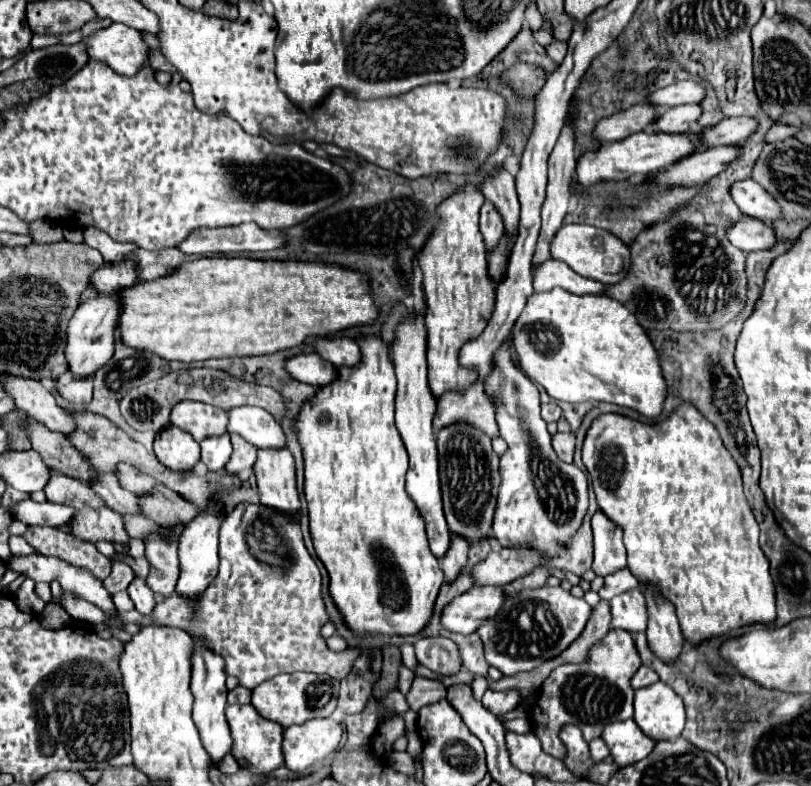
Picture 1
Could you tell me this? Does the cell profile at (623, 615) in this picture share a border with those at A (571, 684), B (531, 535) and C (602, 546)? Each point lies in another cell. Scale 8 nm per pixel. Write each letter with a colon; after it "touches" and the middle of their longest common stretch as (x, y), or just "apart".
A: touches (621, 629)
B: apart
C: apart

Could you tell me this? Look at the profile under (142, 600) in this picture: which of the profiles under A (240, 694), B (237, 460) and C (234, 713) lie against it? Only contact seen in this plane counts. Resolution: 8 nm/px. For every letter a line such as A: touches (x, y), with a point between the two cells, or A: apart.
A: apart
B: apart
C: apart

